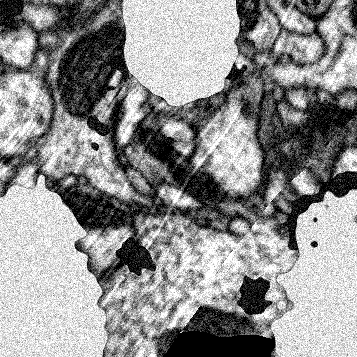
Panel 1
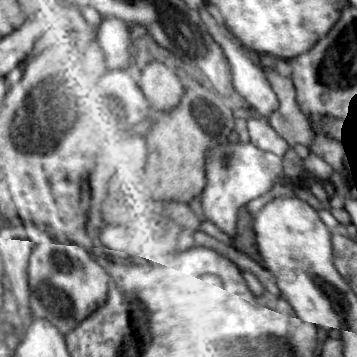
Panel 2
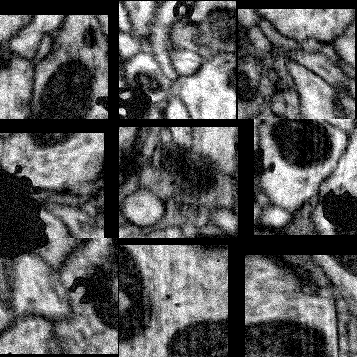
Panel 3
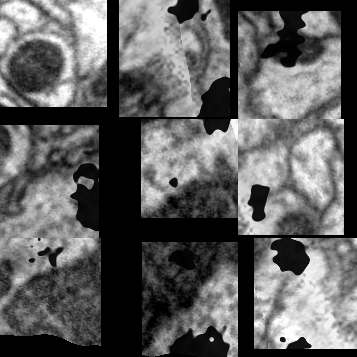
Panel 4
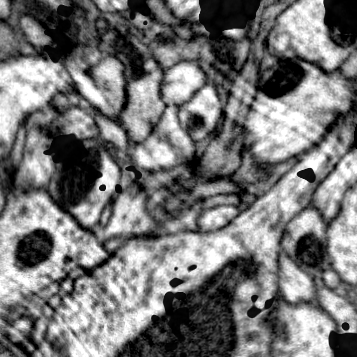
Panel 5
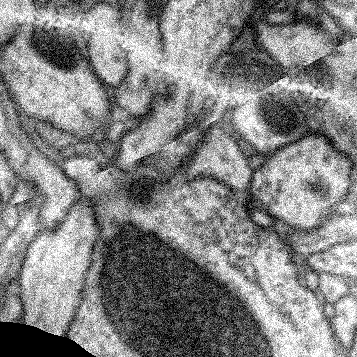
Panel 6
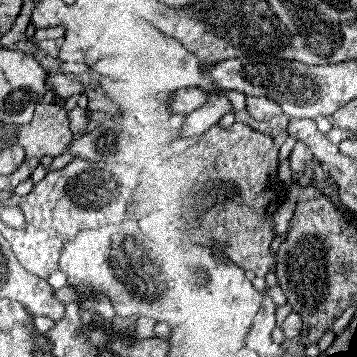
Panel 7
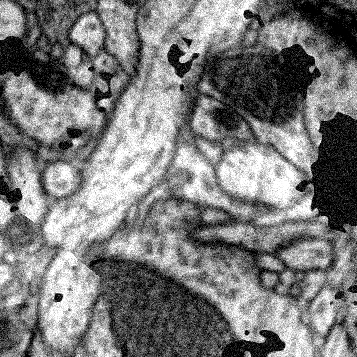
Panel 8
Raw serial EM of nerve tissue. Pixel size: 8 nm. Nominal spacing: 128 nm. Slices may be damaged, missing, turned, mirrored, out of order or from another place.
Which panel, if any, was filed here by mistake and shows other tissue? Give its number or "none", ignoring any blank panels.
7

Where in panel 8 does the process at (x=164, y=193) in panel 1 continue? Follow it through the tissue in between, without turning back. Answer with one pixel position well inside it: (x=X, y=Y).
(x=62, y=180)

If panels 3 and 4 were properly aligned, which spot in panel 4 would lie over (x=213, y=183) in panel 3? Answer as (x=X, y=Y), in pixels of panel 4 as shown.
(x=92, y=98)

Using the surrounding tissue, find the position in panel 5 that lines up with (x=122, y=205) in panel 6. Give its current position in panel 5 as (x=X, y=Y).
(x=224, y=263)

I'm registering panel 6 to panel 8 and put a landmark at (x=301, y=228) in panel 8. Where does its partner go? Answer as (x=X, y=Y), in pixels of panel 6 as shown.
(x=314, y=230)

